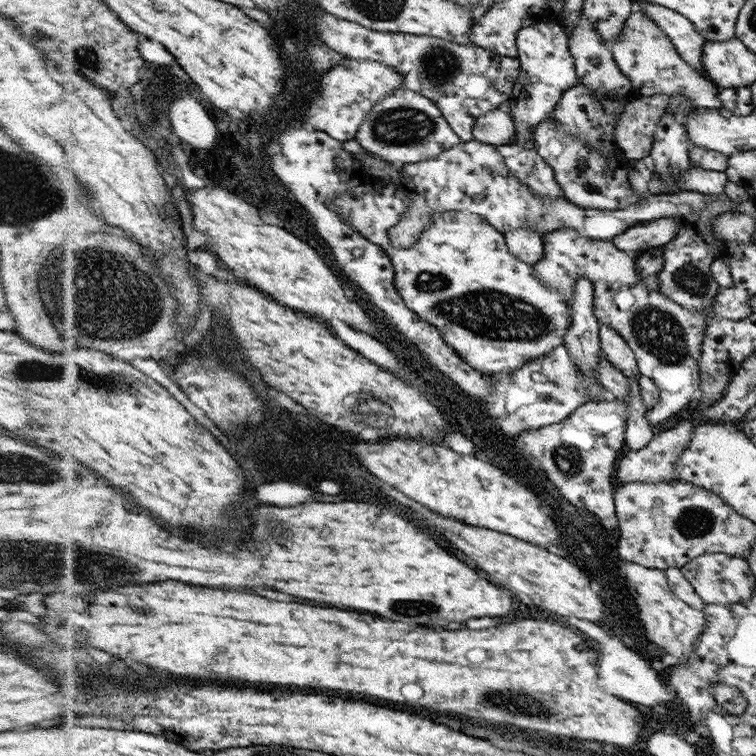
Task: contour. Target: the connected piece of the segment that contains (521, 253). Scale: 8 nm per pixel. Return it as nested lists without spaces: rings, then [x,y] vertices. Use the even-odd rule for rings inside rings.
[[[517,228],[503,234],[510,254],[518,257],[522,262],[535,264],[544,256],[543,234],[529,228]]]

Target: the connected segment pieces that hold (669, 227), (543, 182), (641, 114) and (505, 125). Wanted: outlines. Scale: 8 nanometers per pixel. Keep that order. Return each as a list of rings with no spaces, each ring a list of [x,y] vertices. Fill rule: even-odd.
[[[681,216],[670,218],[658,218],[648,222],[642,222],[615,236],[611,241],[620,251],[628,254],[640,251],[644,247],[660,247],[669,243],[677,233]]]
[[[526,147],[520,153],[506,157],[508,170],[527,184],[538,196],[557,199],[565,198],[561,186],[554,178],[553,168],[537,153],[536,149]]]
[[[653,94],[641,95],[637,99],[618,116],[613,134],[624,157],[634,161],[649,156],[656,127],[671,98],[667,94]]]
[[[505,105],[486,113],[474,126],[474,138],[495,147],[509,144],[512,136],[515,136],[515,121]]]

